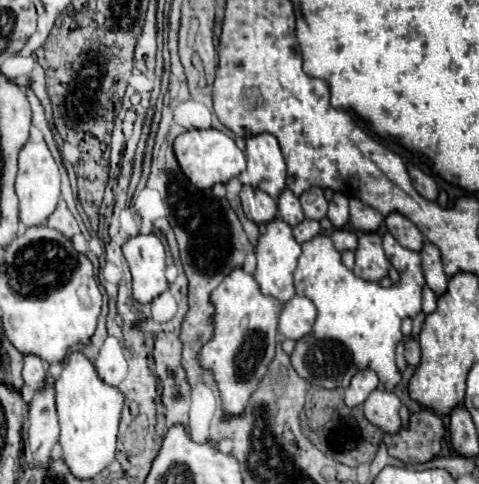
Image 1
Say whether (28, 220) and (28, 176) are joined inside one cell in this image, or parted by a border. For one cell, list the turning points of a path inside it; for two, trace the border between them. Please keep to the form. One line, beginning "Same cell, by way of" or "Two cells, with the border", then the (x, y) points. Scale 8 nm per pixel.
Same cell, by way of (36, 204)

